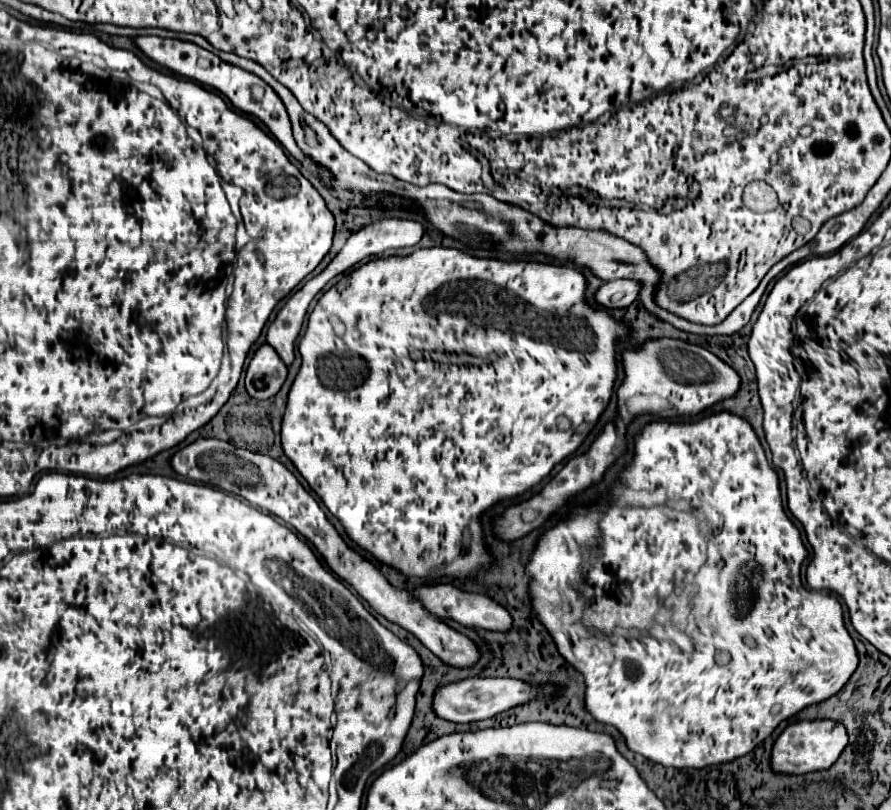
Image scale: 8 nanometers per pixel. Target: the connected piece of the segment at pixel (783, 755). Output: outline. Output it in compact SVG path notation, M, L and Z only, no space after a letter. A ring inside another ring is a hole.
M814 719L814 721L798 721L788 725L772 747L772 769L778 773L802 775L810 771L822 771L836 763L844 747L848 745L848 731L842 723L832 719Z

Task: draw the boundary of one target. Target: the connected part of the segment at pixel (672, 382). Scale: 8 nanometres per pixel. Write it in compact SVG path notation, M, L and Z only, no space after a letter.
M680 339L646 341L642 349L622 353L622 363L626 377L618 395L658 395L680 415L698 415L712 405L734 397L740 389L740 375L728 363L708 349Z

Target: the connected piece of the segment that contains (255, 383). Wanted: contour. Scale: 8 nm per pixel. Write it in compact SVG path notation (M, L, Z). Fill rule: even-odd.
M268 343L260 345L246 371L246 391L254 399L270 399L284 385L288 367Z

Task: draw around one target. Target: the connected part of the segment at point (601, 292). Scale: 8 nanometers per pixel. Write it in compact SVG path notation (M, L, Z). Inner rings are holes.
M618 279L618 281L610 281L604 287L600 287L594 293L594 303L608 307L608 309L620 309L620 307L628 307L630 303L636 303L642 291L642 283L638 281L630 281L630 279Z

